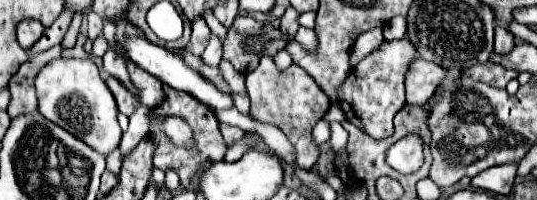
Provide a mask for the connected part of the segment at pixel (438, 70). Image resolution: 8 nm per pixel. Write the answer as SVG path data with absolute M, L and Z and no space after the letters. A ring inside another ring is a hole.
M416 57L406 73L406 103L408 105L424 105L434 95L438 83L448 73L436 63L424 61Z

